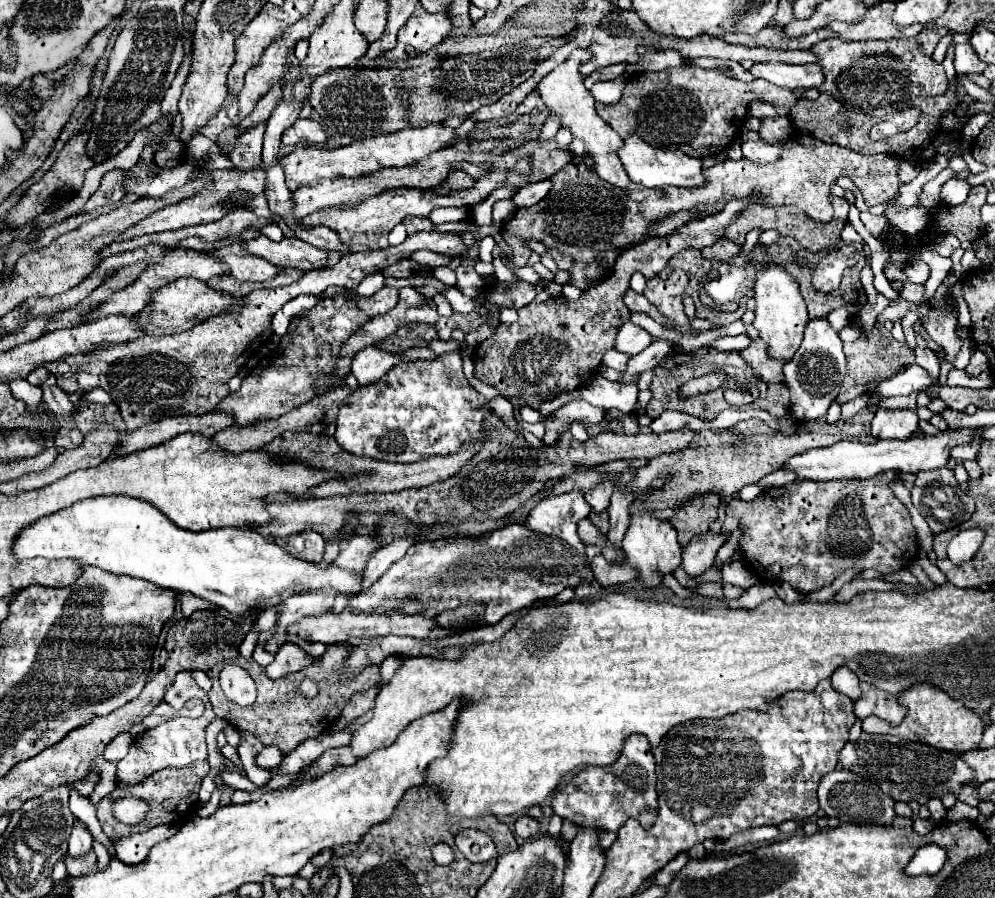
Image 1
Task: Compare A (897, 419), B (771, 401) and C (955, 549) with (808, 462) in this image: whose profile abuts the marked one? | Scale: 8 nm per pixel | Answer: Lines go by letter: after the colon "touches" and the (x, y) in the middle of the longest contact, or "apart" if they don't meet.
A: touches (896, 438)
B: apart
C: apart

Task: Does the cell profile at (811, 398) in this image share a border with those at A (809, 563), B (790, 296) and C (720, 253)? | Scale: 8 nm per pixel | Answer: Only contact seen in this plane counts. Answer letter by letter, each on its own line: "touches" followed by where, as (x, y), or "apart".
A: apart
B: touches (800, 343)
C: apart

